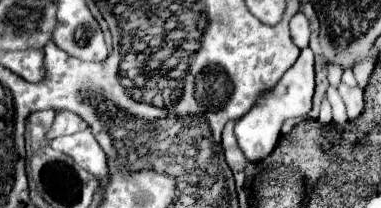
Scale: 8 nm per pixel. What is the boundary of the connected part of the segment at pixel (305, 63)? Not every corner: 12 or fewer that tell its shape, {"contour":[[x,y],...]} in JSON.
{"contour":[[304,48],[278,86],[236,122],[248,162],[274,152],[280,126],[312,110],[314,58]]}

